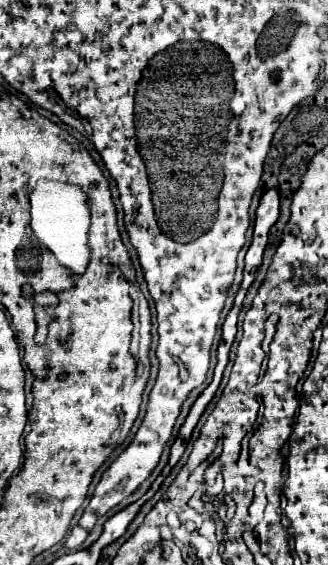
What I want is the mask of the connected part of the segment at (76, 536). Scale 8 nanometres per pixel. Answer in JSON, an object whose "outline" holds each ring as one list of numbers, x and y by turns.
{"outline":[[74,525,64,545,66,545,68,549,78,549,78,547,84,543,84,539,86,539,86,537,88,537,88,531,86,531,86,529,82,529,80,525]]}

